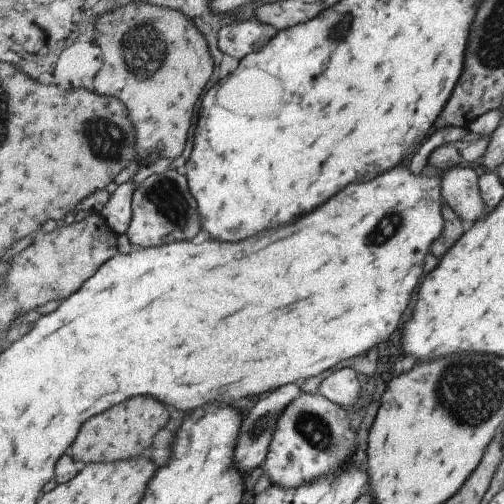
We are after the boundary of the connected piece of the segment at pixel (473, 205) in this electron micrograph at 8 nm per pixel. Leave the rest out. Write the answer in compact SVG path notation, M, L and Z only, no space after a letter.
M467 165L452 166L440 173L440 190L442 201L466 222L476 222L484 218L488 208L482 202L478 190L479 177Z

